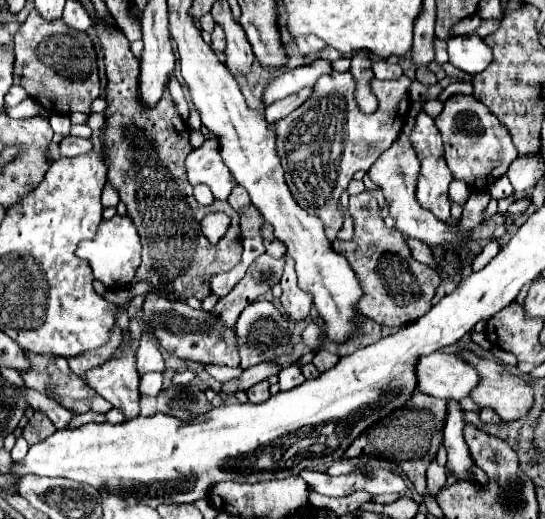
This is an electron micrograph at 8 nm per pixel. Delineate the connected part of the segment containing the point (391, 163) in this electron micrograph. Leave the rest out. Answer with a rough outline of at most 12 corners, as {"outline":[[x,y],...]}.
{"outline":[[406,134],[368,170],[396,228],[428,246],[466,240],[416,202]]}

